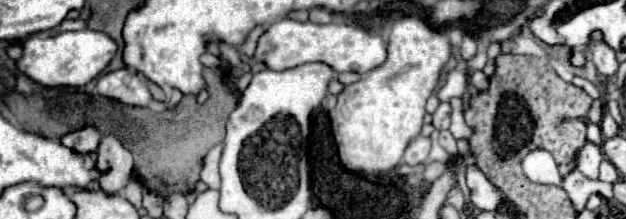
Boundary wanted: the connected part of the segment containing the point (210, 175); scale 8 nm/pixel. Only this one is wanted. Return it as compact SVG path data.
M216 146L216 148L212 148L212 150L208 152L208 156L204 156L204 160L202 160L200 178L202 178L202 182L208 184L208 188L220 188L220 172L218 172L220 154L222 154L222 146Z

